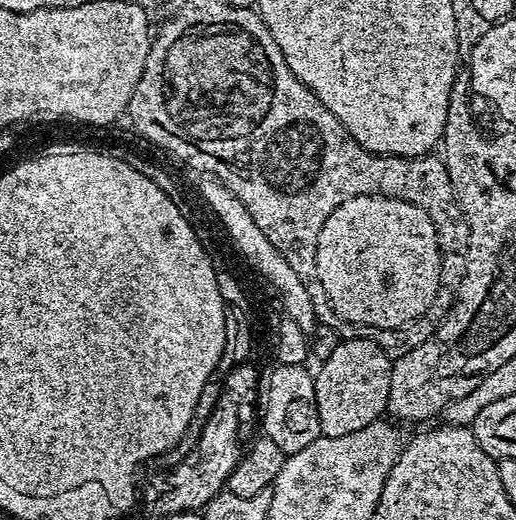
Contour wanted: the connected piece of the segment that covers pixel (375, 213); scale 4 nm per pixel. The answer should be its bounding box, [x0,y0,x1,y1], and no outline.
[317,195,443,329]

